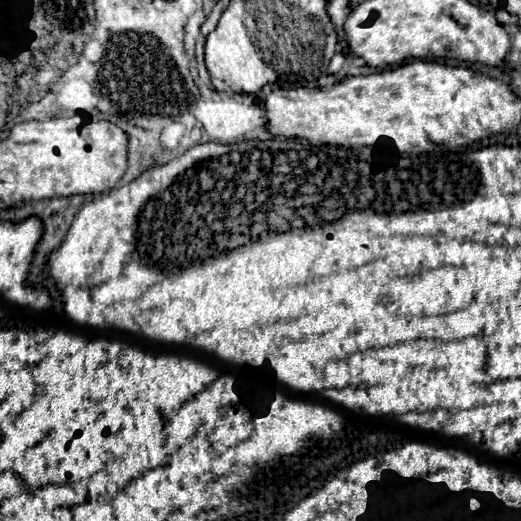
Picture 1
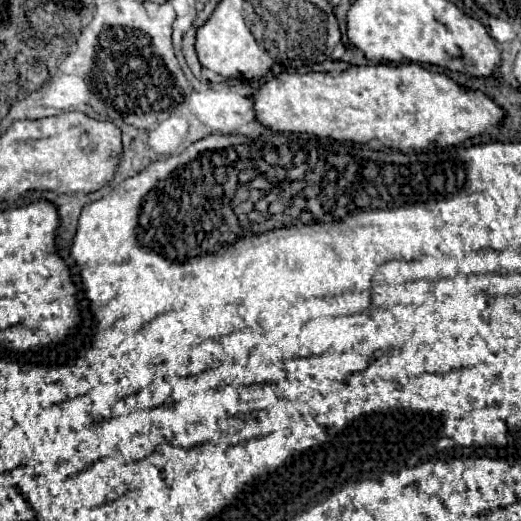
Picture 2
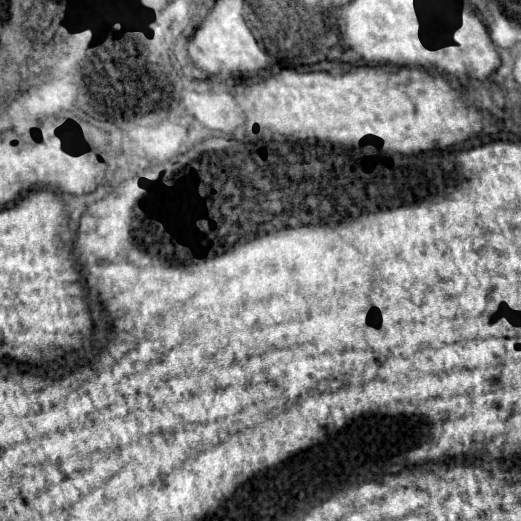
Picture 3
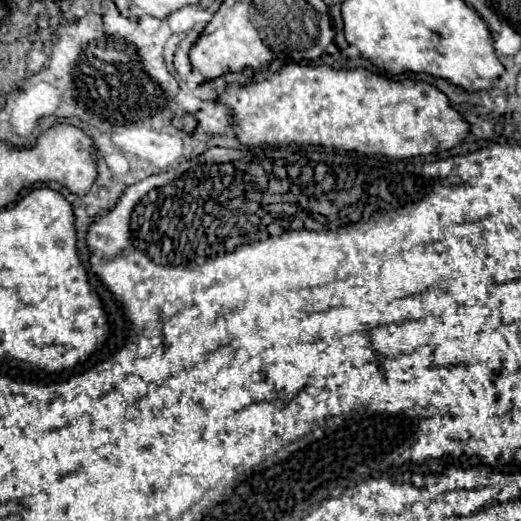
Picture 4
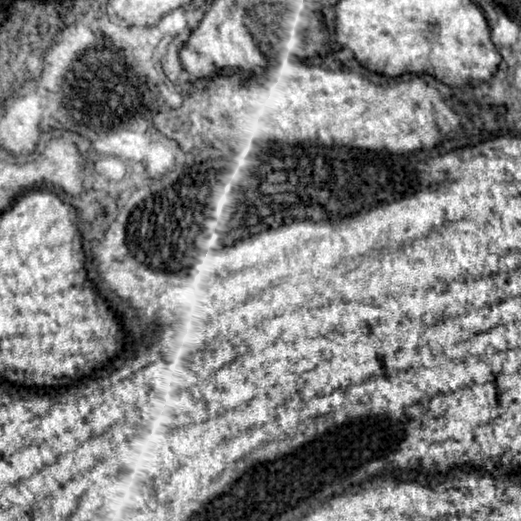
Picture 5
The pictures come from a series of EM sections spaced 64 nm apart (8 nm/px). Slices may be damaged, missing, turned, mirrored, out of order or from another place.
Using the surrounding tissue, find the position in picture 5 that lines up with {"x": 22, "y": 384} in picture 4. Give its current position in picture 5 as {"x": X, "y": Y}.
{"x": 21, "y": 391}

